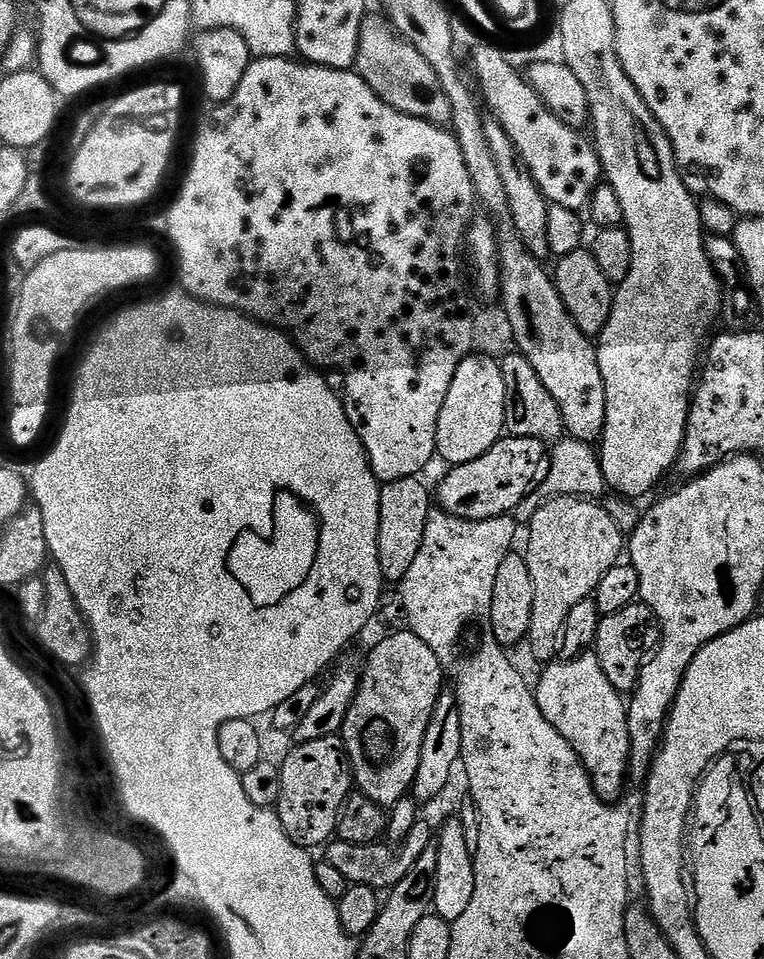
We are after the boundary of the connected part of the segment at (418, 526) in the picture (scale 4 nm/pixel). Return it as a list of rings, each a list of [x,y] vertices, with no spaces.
[[[411,476],[385,483],[380,490],[380,565],[385,581],[403,580],[410,570],[416,551],[424,540],[424,527],[428,521],[428,488],[423,479]]]

